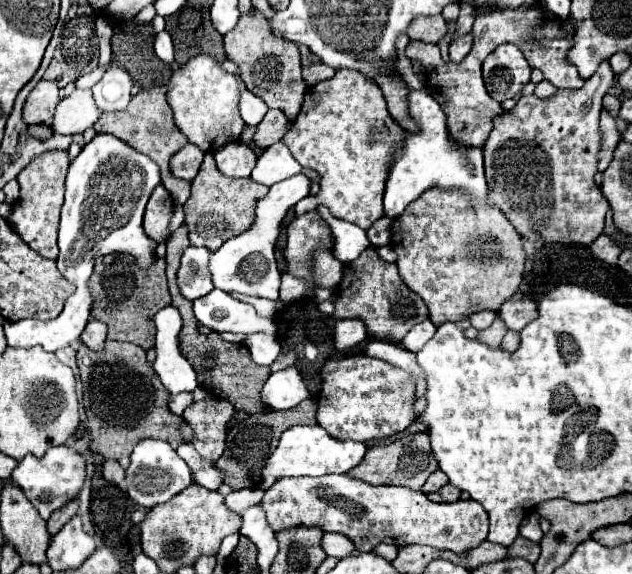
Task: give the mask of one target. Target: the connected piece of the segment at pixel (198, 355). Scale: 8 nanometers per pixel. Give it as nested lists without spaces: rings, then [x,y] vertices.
[[[181,225],[173,235],[171,239],[167,241],[167,279],[169,279],[169,291],[171,291],[171,297],[173,297],[173,307],[179,309],[181,317],[183,317],[183,329],[181,329],[181,351],[183,355],[187,355],[189,363],[193,365],[195,373],[197,373],[197,379],[199,379],[199,385],[209,393],[209,395],[215,395],[215,397],[223,397],[227,399],[229,403],[233,403],[233,407],[237,411],[245,411],[249,415],[257,415],[257,413],[267,413],[271,411],[269,407],[265,407],[265,403],[261,401],[261,389],[265,385],[265,381],[269,379],[271,375],[271,369],[269,367],[259,367],[251,361],[249,357],[249,351],[247,347],[243,345],[233,345],[233,343],[227,343],[223,341],[217,333],[209,333],[209,335],[201,335],[199,333],[199,323],[193,315],[193,303],[189,299],[185,299],[181,293],[179,293],[179,287],[177,287],[177,269],[179,269],[179,259],[181,259],[181,253],[189,247],[189,231],[187,231],[187,225]]]

